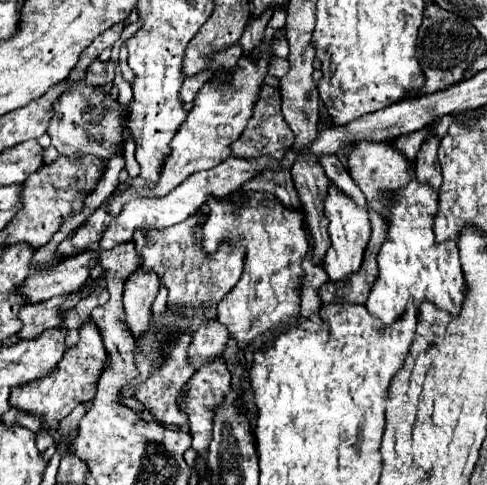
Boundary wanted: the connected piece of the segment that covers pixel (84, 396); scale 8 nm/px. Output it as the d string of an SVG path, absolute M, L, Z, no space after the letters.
M89 322L81 328L79 344L65 352L61 364L57 364L57 368L49 376L45 376L37 382L25 384L21 388L13 388L13 392L9 396L9 404L23 412L37 414L43 422L41 430L37 432L37 449L41 454L43 448L49 448L51 444L55 444L53 432L55 432L55 426L59 424L59 420L65 416L65 406L77 406L77 402L89 402L95 396L95 384L97 384L97 378L101 376L105 360L107 360L107 354L105 354L99 330L93 328L93 324Z

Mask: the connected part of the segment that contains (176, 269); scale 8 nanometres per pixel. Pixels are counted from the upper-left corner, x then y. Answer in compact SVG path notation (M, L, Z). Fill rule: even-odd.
M189 216L189 220L175 224L173 228L153 230L153 232L135 232L133 242L137 254L141 258L141 268L145 272L155 272L159 282L169 290L169 308L205 308L219 304L237 284L243 272L243 256L241 248L231 248L221 244L213 256L203 252L203 246L193 238L193 230L197 228L197 216Z

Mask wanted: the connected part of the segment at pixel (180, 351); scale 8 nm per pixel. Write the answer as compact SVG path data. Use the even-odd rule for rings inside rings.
M191 332L175 334L175 336L169 334L169 338L171 338L173 344L165 348L165 356L167 356L167 358L165 358L163 366L161 366L159 370L155 370L153 376L151 376L147 382L143 382L143 384L137 386L135 396L155 414L157 420L167 422L167 424L177 424L177 426L181 426L181 424L187 424L189 418L185 418L185 416L179 412L175 398L177 398L179 390L183 388L183 384L185 384L185 382L193 376L193 372L195 372L195 370L189 366L189 362L187 362L187 348L189 348L189 342L191 342Z

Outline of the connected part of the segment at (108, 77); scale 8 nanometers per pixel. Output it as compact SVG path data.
M99 58L87 68L85 72L85 82L87 84L93 84L93 86L111 86L113 84L113 78L115 78L115 62L113 60L107 60L107 62L101 62Z

